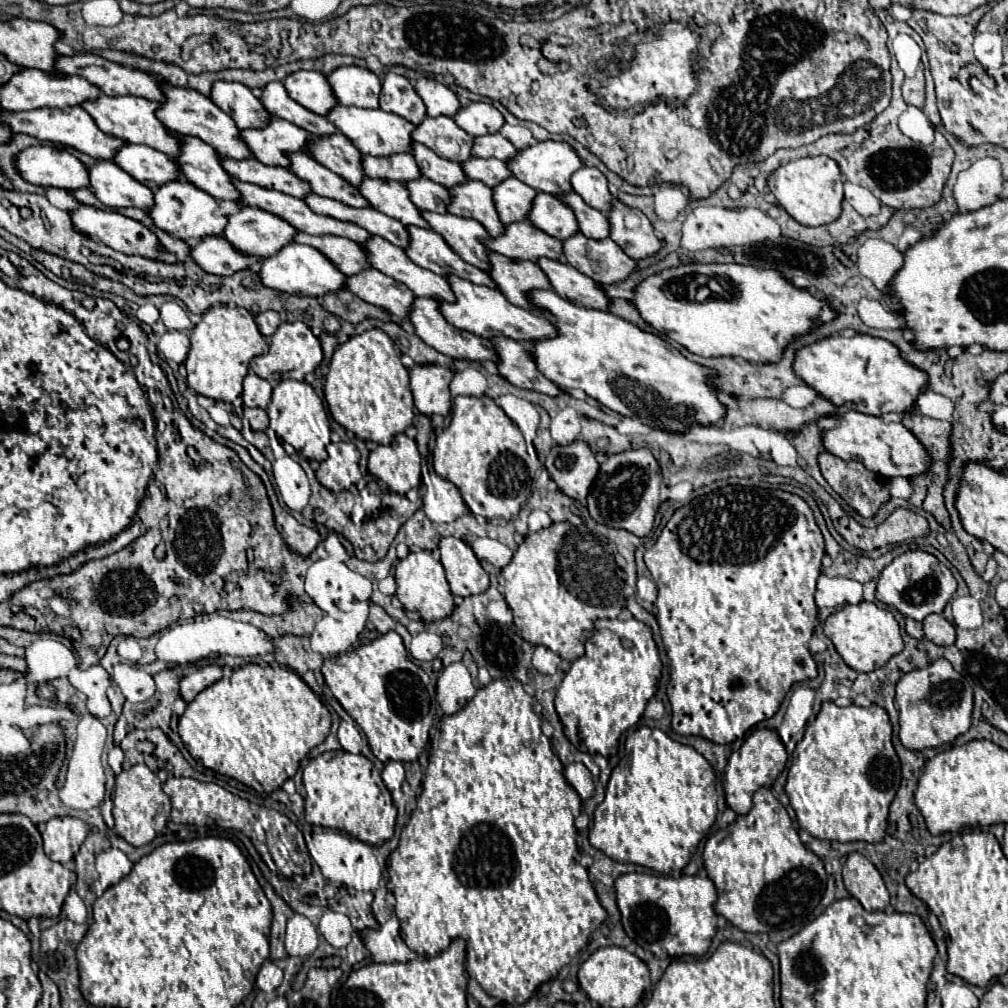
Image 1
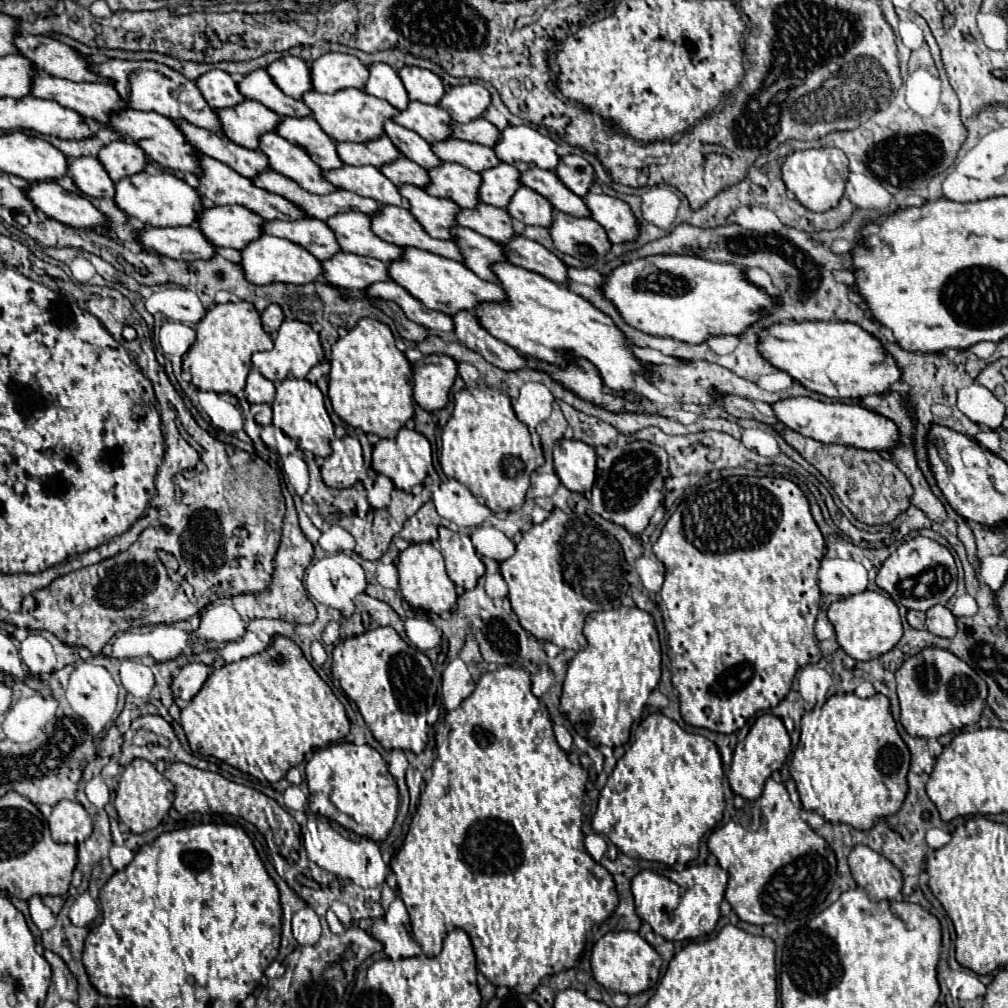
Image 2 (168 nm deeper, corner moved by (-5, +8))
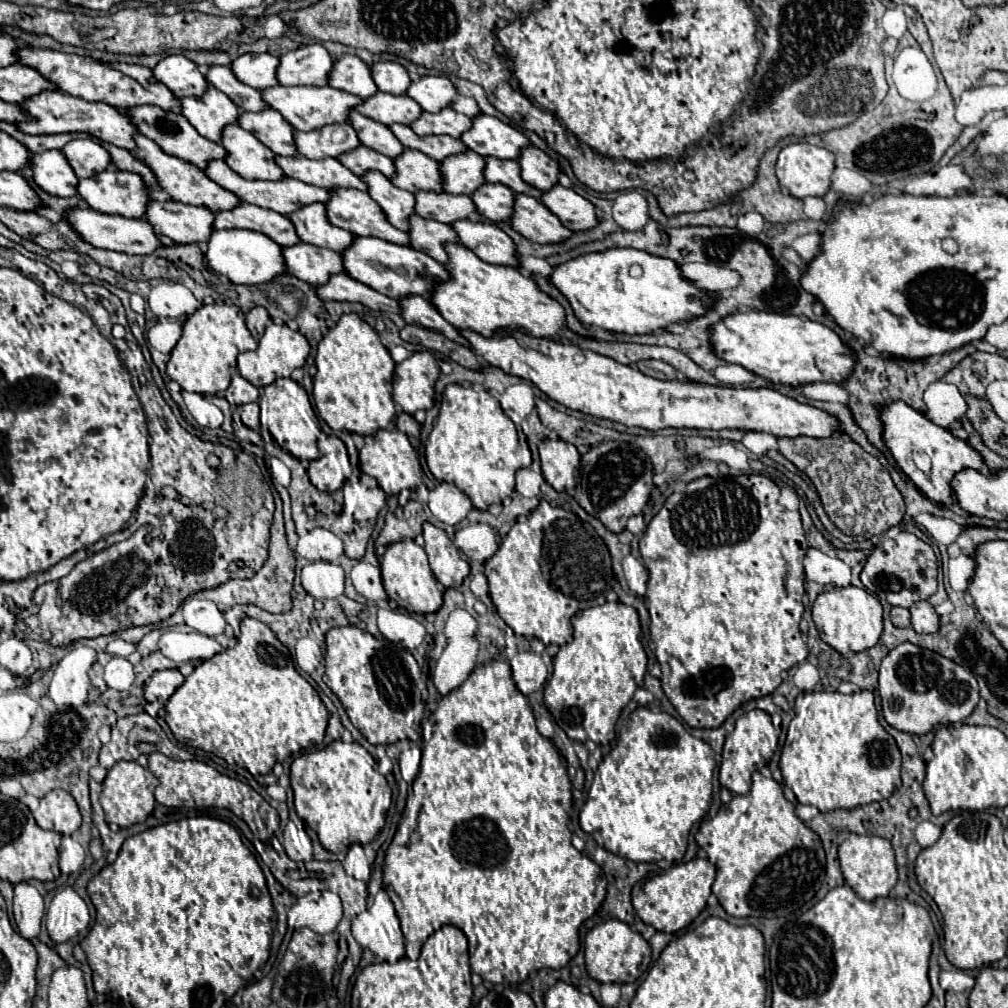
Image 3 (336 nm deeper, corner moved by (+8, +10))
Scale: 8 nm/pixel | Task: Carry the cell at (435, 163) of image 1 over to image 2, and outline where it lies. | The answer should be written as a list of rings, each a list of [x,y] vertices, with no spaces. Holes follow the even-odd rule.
[[[386,121],[386,135],[394,141],[394,145],[398,145],[398,149],[402,151],[404,157],[412,159],[420,167],[434,169],[442,163],[438,159],[438,155],[432,151],[432,145],[426,139],[422,139],[418,133],[410,131],[406,127],[400,127],[394,121]]]

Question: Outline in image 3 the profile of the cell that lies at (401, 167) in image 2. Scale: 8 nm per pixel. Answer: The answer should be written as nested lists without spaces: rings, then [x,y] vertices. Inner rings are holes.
[[[363,145],[355,147],[353,151],[341,153],[337,161],[343,163],[355,175],[363,175],[365,171],[381,171],[385,177],[393,177],[393,161]]]

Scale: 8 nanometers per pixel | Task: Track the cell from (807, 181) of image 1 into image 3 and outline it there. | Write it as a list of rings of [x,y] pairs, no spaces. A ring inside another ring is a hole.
[[[793,143],[781,149],[777,179],[797,199],[823,197],[831,187],[835,155],[809,143]]]

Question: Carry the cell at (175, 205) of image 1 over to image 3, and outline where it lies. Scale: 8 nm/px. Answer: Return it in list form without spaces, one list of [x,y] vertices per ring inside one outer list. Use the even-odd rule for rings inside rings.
[[[113,165],[89,179],[77,181],[77,195],[95,211],[139,219],[149,203],[139,175],[125,173]]]

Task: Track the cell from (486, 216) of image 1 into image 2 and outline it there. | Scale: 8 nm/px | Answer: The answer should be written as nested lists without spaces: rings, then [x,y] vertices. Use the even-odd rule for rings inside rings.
[[[442,163],[438,169],[430,169],[430,185],[426,191],[440,199],[452,199],[462,209],[476,209],[480,203],[478,191],[482,185],[482,177],[462,165]]]

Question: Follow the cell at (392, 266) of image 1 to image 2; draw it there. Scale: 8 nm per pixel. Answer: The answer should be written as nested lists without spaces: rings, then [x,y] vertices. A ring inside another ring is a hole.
[[[340,213],[340,215],[330,217],[326,223],[334,229],[338,243],[342,245],[346,253],[374,257],[386,263],[402,259],[404,249],[380,239],[372,231],[370,217],[364,213]]]

